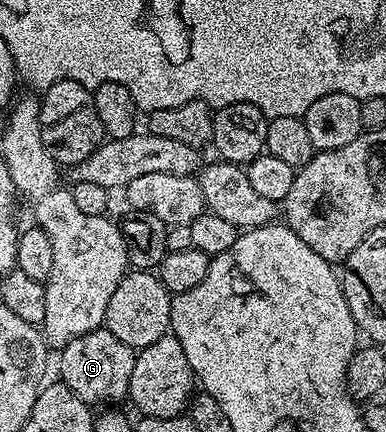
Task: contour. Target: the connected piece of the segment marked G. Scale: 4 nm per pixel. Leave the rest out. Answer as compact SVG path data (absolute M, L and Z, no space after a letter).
M104 327L95 331L87 331L87 335L79 335L79 339L71 339L59 350L61 362L57 369L61 372L59 377L60 384L71 387L83 403L91 407L97 407L100 401L109 401L105 403L117 403L113 401L125 401L129 396L131 387L131 371L135 367L136 352L127 347L127 343L115 339L111 331Z

